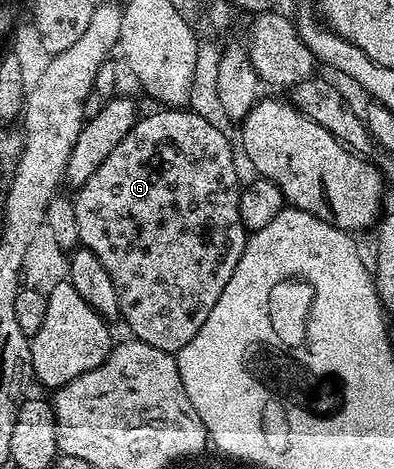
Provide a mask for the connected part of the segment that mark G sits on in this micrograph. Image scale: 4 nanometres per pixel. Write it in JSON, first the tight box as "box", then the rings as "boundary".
{"box":[73,107,248,354],"boundary":[[[163,107],[162,112],[154,112],[151,116],[135,119],[132,130],[128,130],[128,134],[124,134],[124,138],[116,146],[116,150],[112,150],[112,154],[108,154],[108,158],[104,158],[104,162],[100,162],[100,166],[96,166],[96,174],[92,174],[92,178],[88,178],[88,182],[84,182],[82,187],[77,189],[76,195],[73,197],[74,209],[76,210],[76,226],[78,227],[79,245],[88,250],[92,250],[92,254],[96,254],[96,258],[100,258],[104,270],[108,270],[108,278],[112,278],[112,286],[116,286],[116,298],[118,299],[118,311],[121,319],[126,319],[126,324],[131,328],[133,335],[137,339],[148,342],[148,346],[156,346],[156,350],[164,350],[171,354],[177,354],[182,351],[184,346],[188,346],[188,342],[192,342],[192,338],[196,338],[196,330],[200,330],[200,326],[204,326],[204,318],[208,318],[208,314],[212,314],[212,306],[216,306],[216,298],[220,298],[220,294],[224,294],[224,286],[228,286],[228,278],[232,278],[232,270],[236,270],[236,262],[240,262],[240,254],[244,254],[244,246],[248,239],[248,229],[244,226],[244,222],[240,222],[240,194],[242,188],[238,184],[238,168],[234,165],[234,148],[230,145],[230,140],[209,120],[206,116],[201,116],[198,112],[190,112],[186,108],[168,108]]]}

